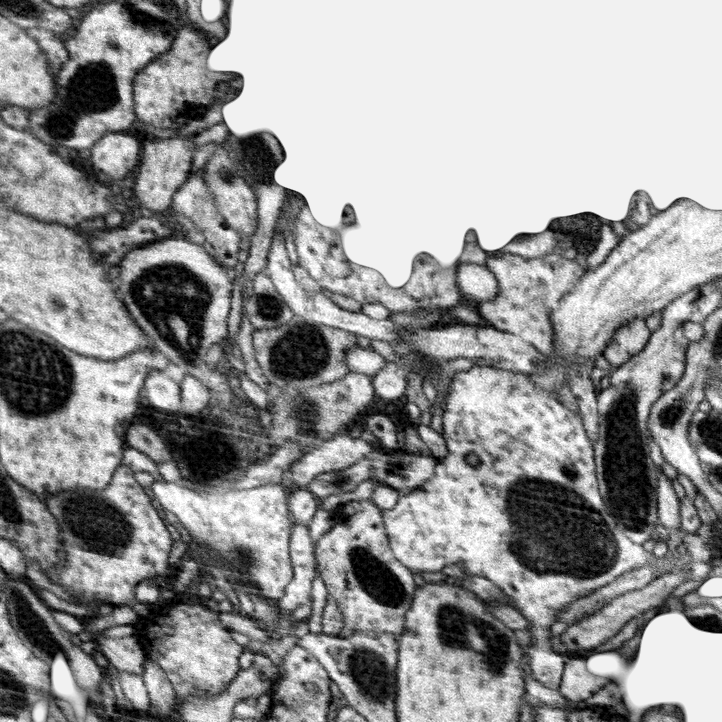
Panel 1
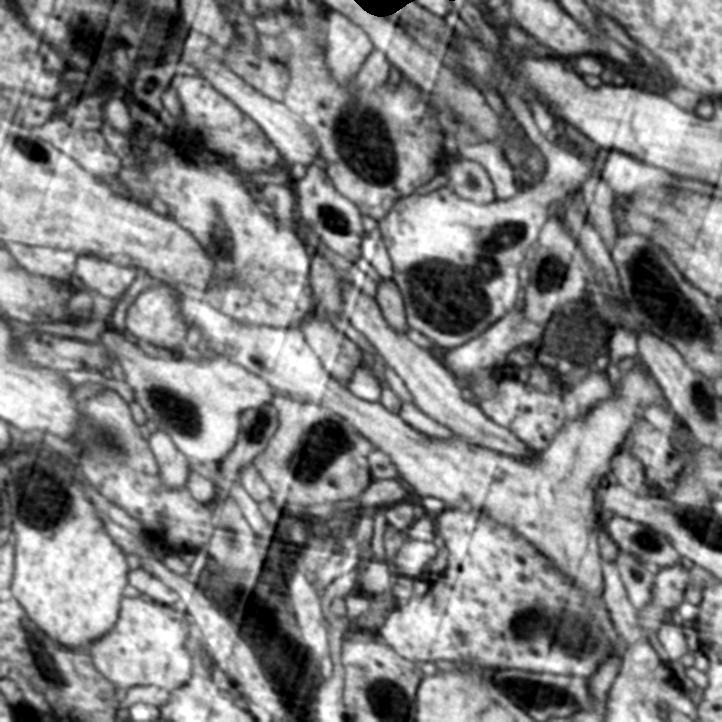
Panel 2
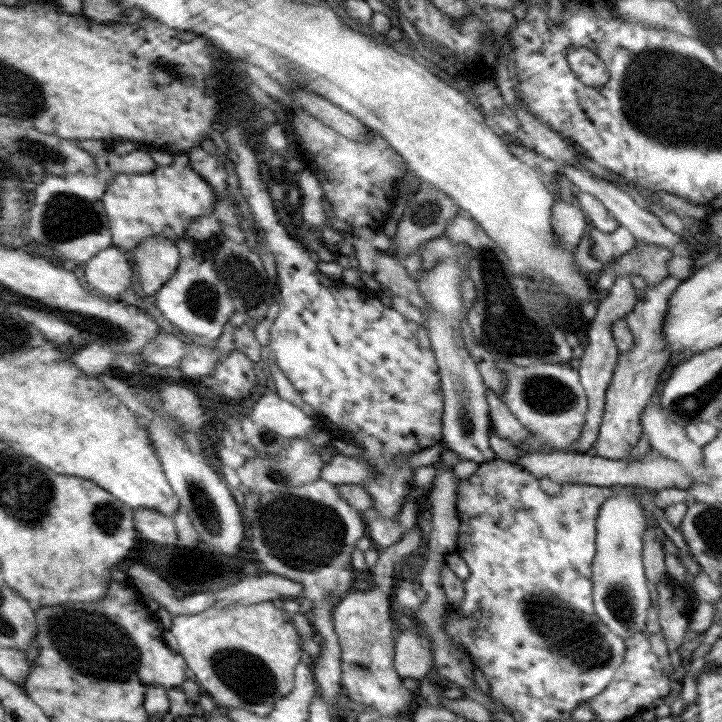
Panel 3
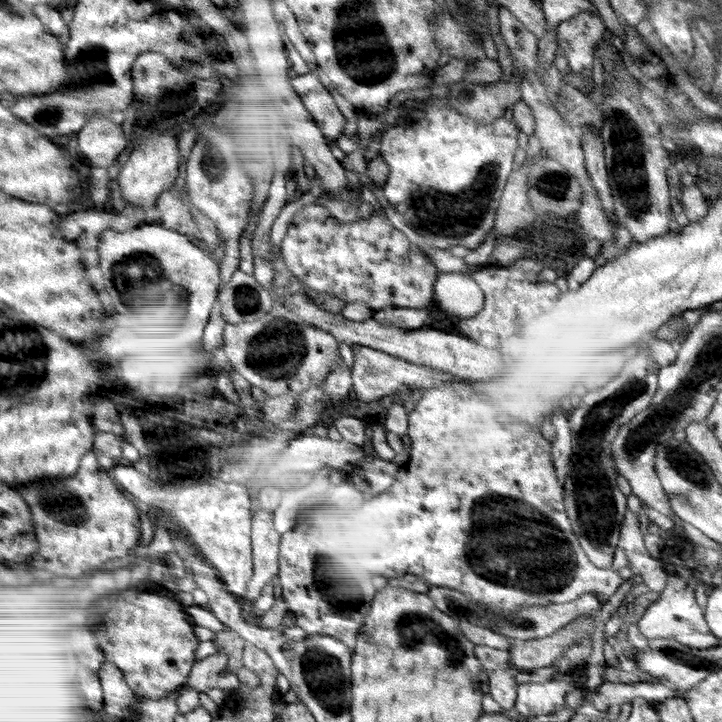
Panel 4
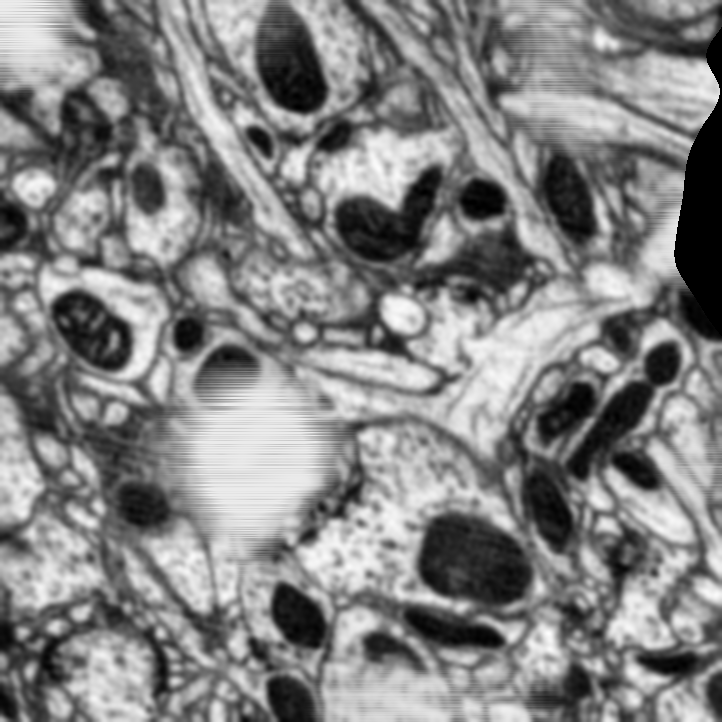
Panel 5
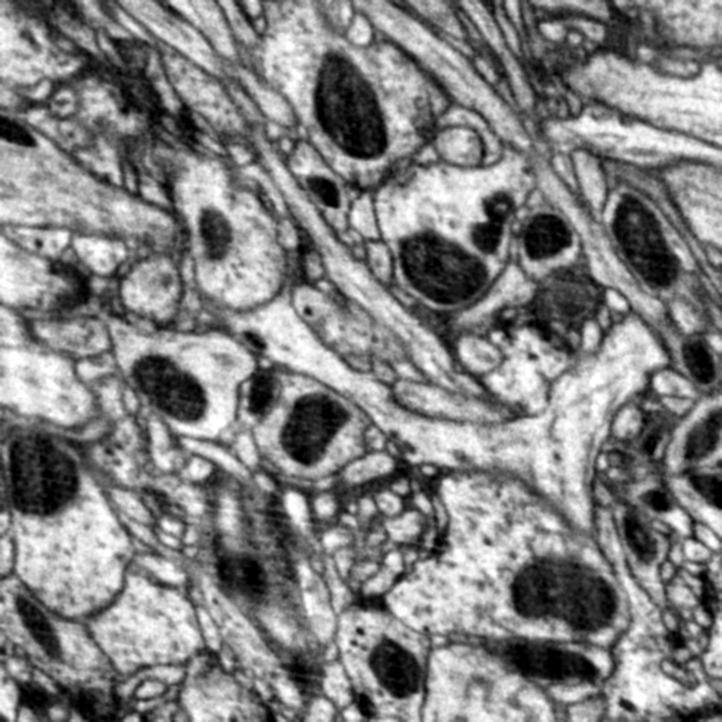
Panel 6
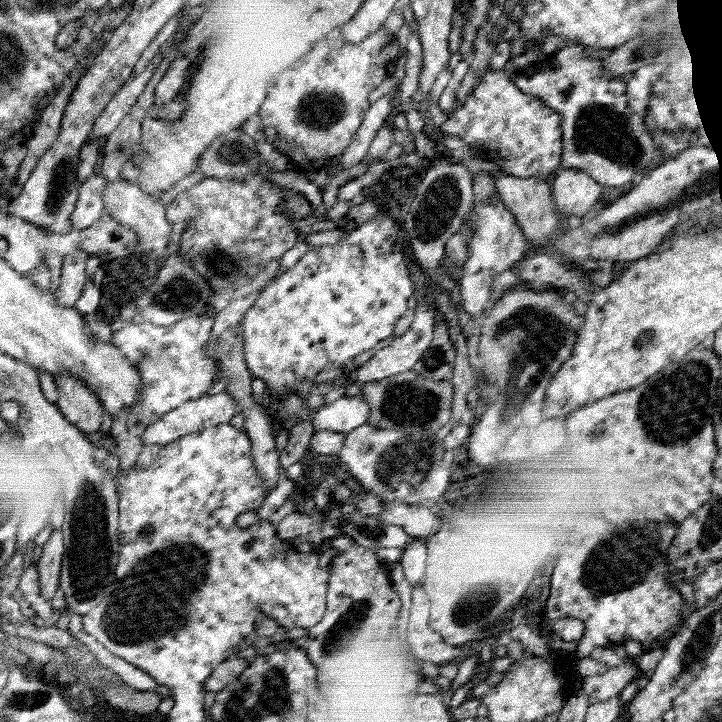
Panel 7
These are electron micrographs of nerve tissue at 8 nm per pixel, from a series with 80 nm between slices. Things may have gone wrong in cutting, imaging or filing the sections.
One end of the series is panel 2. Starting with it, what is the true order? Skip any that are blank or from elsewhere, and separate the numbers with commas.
2, 6, 5, 4, 1, 7, 3

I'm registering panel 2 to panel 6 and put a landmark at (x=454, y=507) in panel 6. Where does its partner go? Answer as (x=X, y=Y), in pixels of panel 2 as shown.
(x=453, y=539)

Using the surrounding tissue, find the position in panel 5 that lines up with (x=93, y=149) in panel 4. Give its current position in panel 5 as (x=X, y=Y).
(x=28, y=190)

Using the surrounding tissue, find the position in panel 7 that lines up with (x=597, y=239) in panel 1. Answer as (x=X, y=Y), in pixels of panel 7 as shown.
(x=103, y=308)

